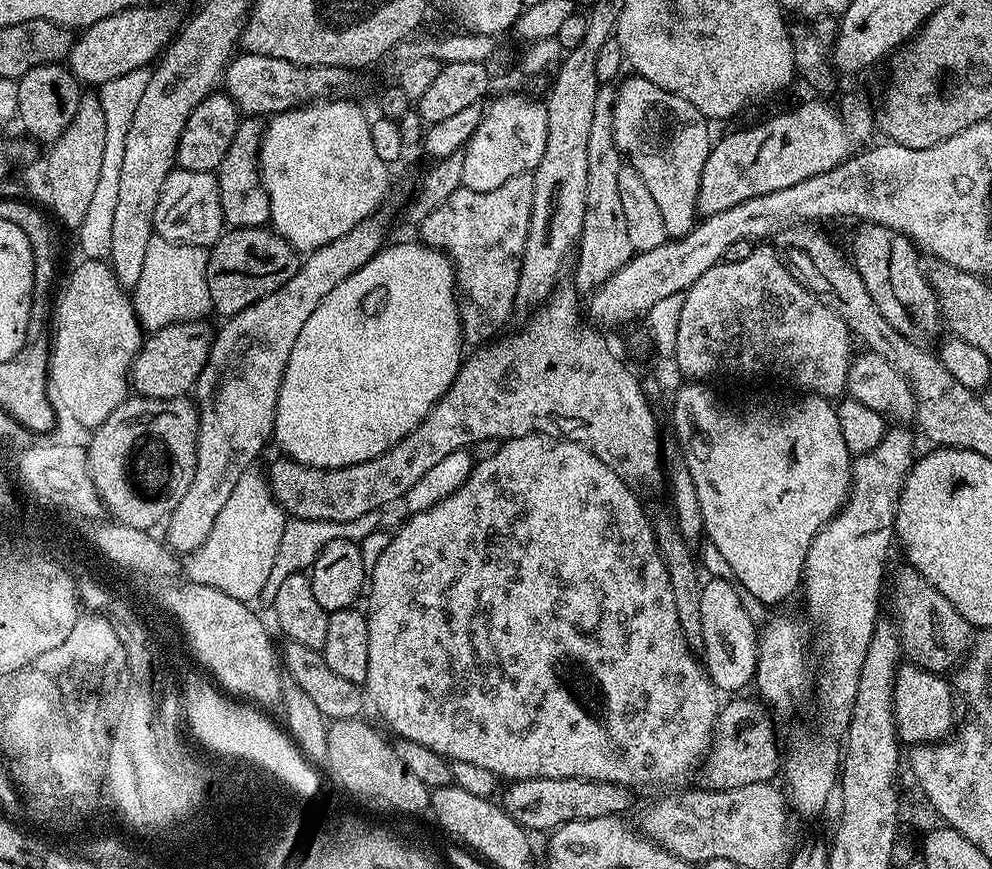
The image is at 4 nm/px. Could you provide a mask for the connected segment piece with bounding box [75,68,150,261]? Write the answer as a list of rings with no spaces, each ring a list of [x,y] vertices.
[[[139,68],[126,74],[120,80],[111,80],[99,85],[98,95],[102,104],[102,111],[106,118],[106,142],[103,151],[102,170],[92,195],[90,206],[87,207],[76,240],[80,243],[80,256],[86,260],[107,261],[110,254],[110,237],[114,226],[114,209],[118,199],[118,186],[122,171],[122,150],[126,150],[126,130],[130,130],[130,118],[134,118],[134,110],[138,106],[142,94],[145,93],[149,78],[148,68]]]

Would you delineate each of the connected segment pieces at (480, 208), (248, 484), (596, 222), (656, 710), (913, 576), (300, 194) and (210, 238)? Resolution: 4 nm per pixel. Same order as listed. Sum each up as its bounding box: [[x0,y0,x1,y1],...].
[[418,172,534,346],[182,470,287,604],[574,86,634,294],[363,434,722,793],[890,566,974,673],[260,98,390,254],[154,166,226,249]]

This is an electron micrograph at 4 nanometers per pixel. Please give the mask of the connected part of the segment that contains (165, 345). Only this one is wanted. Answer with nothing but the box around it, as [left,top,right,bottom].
[129,321,214,400]

